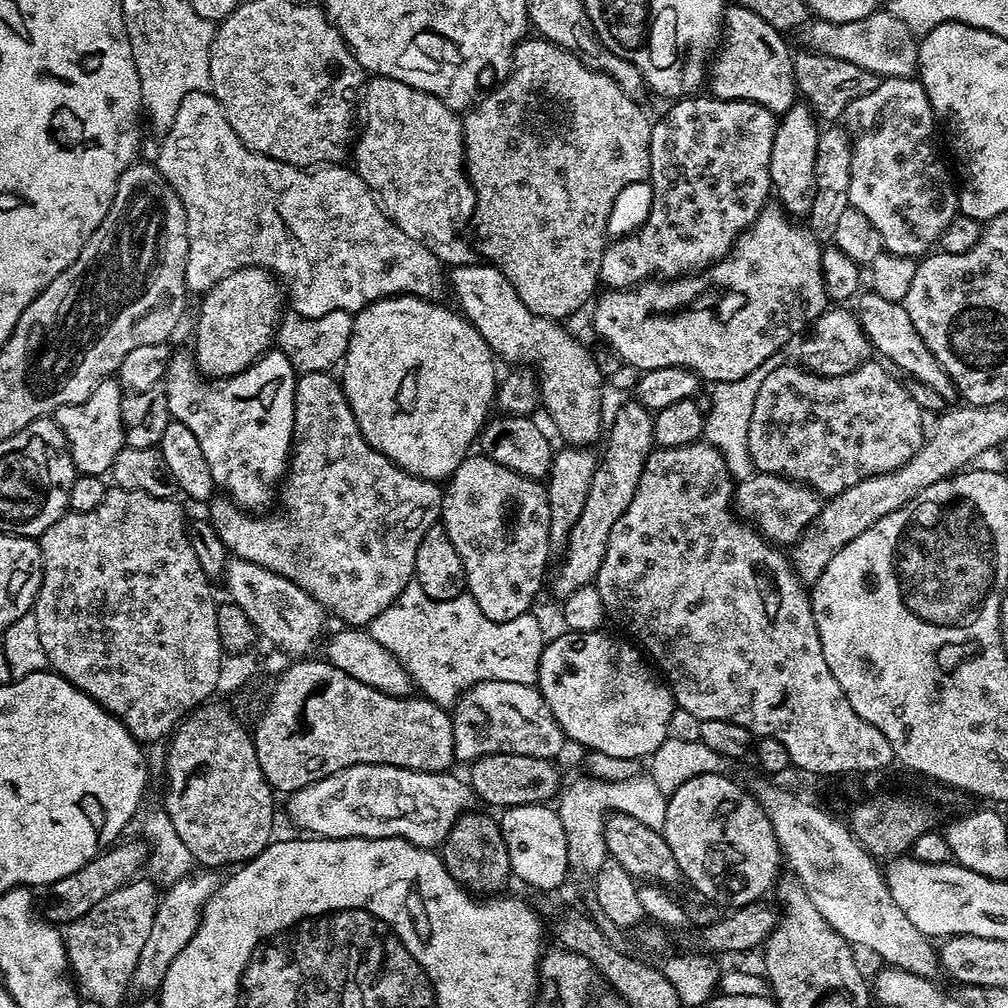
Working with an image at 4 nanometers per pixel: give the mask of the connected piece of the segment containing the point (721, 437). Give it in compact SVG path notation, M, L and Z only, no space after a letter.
M780 354L771 356L765 364L758 366L758 370L746 374L746 378L738 378L734 382L722 382L711 389L712 405L707 405L706 408L703 439L710 447L716 448L718 454L722 454L726 470L730 470L736 484L746 482L746 478L757 473L748 449L750 414L754 414L754 398L758 398L758 389L761 388L762 382L766 382L766 374L770 374L776 368L785 367L786 360L782 357Z

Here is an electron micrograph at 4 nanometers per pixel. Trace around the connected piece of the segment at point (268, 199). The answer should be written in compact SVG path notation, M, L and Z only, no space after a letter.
M191 92L186 94L186 98L182 98L182 106L178 106L178 115L174 117L174 126L170 126L170 130L159 143L160 153L154 157L154 163L164 175L165 184L178 194L188 223L186 286L189 293L209 292L218 281L226 278L226 274L234 274L234 270L239 268L265 268L286 289L287 303L288 300L292 303L291 311L295 315L306 318L322 318L322 314L330 314L334 310L355 314L373 304L375 300L386 300L390 296L418 296L421 300L436 302L441 299L440 295L446 292L445 265L425 244L420 244L414 238L410 238L410 234L406 234L406 230L402 230L395 222L388 219L375 194L366 186L366 182L355 170L348 166L317 166L311 170L295 168L292 164L250 150L242 142L242 138L238 138L234 126L230 126L222 106L216 101L215 96L208 92Z

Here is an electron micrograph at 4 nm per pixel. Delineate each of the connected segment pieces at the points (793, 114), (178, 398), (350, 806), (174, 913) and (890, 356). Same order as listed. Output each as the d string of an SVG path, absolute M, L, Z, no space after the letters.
M797 102L792 105L788 112L779 117L774 134L774 150L770 150L770 178L772 179L772 192L778 199L779 207L788 213L789 217L800 218L807 217L808 212L814 206L814 194L816 193L816 175L814 166L816 165L816 155L818 154L818 138L821 129L818 125L817 117L811 108L803 102Z
M269 350L250 365L246 370L242 370L233 376L223 378L205 378L200 375L200 369L196 367L196 361L193 353L173 351L168 357L168 368L164 372L162 387L166 394L166 402L168 409L172 415L172 419L182 422L182 426L186 426L194 434L194 438L198 438L198 446L202 446L202 455L206 458L206 466L210 466L210 474L214 478L216 488L223 490L231 499L235 500L241 508L245 510L264 510L268 503L275 501L278 496L278 485L283 481L287 470L288 462L292 455L292 431L294 430L294 394L296 393L296 382L298 373L293 368L292 363L286 358L286 354L282 354L279 350Z
M359 764L358 766L350 766L346 770L342 770L341 772L335 772L334 774L330 774L326 778L322 778L318 782L314 782L310 786L306 786L302 790L298 790L297 792L291 793L287 797L288 800L288 820L290 823L293 824L296 828L301 828L301 833L304 834L311 834L313 837L316 838L323 838L325 841L331 842L333 840L345 840L346 838L366 838L367 840L377 840L378 838L394 838L395 836L398 837L400 840L408 840L411 844L417 844L420 848L430 848L435 849L437 846L443 845L444 839L446 838L446 834L450 834L450 830L454 826L454 822L462 815L463 812L469 811L473 807L474 804L474 793L472 790L472 785L465 782L463 779L460 780L456 776L452 776L453 773L451 771L446 772L419 772L418 770L410 770L409 768L399 768L398 766L390 766L389 764Z
M196 870L191 875L174 882L159 897L154 914L154 926L150 926L150 934L146 934L146 943L142 946L142 954L138 954L138 966L134 966L131 987L140 994L152 994L160 989L166 978L166 970L170 970L170 962L182 954L186 942L194 938L200 925L200 914L208 905L208 900L216 893L222 880L215 871Z
M868 290L855 301L855 304L855 316L859 320L871 347L877 353L880 351L885 356L883 359L893 369L901 368L902 371L909 372L906 374L911 379L918 380L926 384L926 386L930 386L947 402L957 399L958 393L952 379L949 378L944 367L931 354L929 347L922 341L921 335L914 328L914 322L910 322L910 314L906 314L903 303L886 301L884 298L879 297L876 292Z

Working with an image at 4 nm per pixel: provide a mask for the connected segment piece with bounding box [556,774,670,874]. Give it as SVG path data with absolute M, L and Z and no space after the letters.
M637 774L628 779L602 780L585 776L574 781L561 791L556 809L559 820L566 832L568 863L573 868L580 868L588 874L595 874L608 857L604 826L610 813L626 813L642 822L648 828L663 831L669 816L668 798L660 792L648 774Z

